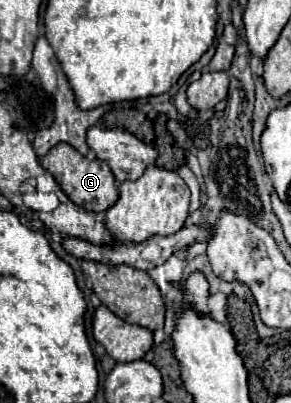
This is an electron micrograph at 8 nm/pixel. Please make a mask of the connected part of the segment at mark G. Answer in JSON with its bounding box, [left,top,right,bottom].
[41,143,119,213]

